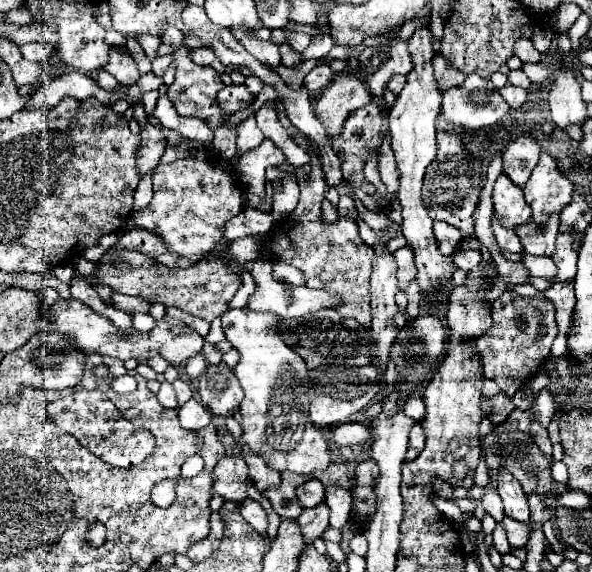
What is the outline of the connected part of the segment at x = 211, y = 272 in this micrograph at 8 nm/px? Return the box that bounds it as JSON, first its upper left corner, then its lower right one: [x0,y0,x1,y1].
[84,251,242,323]

